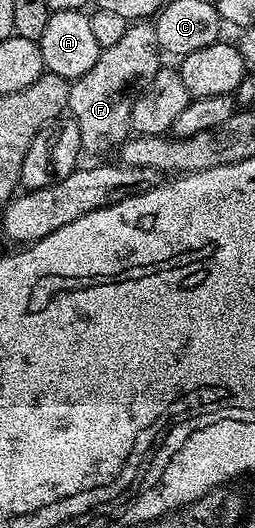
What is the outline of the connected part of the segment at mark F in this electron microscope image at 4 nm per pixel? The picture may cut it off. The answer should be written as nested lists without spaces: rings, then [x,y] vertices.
[[[139,20],[127,25],[124,36],[119,42],[112,44],[112,48],[99,53],[96,64],[92,64],[92,68],[88,68],[84,76],[71,81],[68,114],[76,120],[80,128],[82,149],[87,155],[106,154],[109,150],[117,151],[122,143],[131,137],[131,99],[128,95],[135,89],[134,81],[145,84],[152,76],[156,76],[160,68],[158,57],[160,51],[153,21]]]

